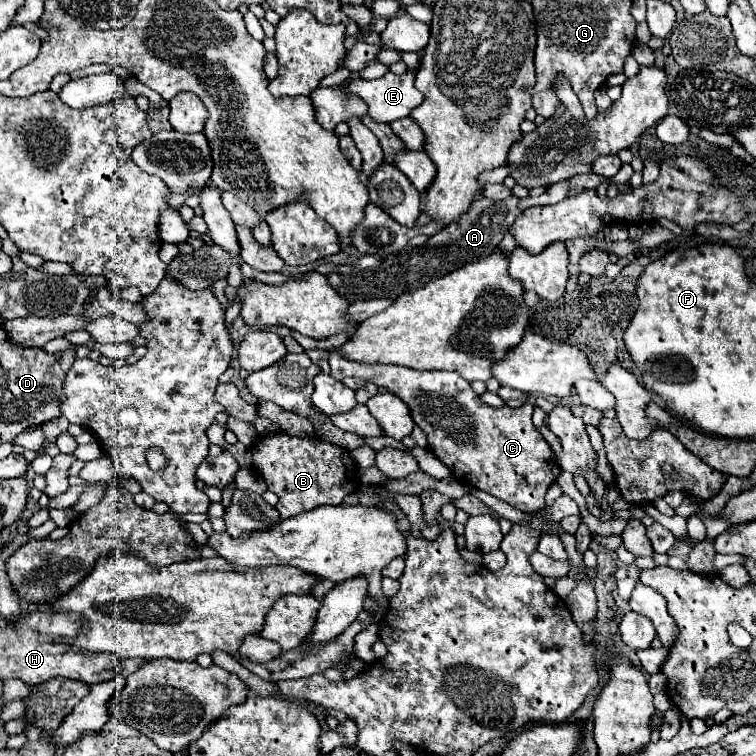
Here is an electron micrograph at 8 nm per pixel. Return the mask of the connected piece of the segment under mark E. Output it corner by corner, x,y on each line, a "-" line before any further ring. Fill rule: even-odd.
409,69
405,75
385,73
379,79
353,79
347,85
349,95
355,95
367,103
367,115
377,123
391,123
395,119
407,117
419,101
423,101
423,93
417,91
415,69

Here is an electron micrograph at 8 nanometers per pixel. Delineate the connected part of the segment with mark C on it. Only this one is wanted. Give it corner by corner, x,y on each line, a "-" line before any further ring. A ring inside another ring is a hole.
331,351
329,365
331,377
337,381
343,381
345,377
361,377
405,401
413,421
429,439
429,451
451,469
459,483
491,493
525,513
535,513
545,507
545,493
559,477
561,469
549,443
531,421
533,405
523,403
517,409
495,409
483,403
471,389
471,383
463,381
463,377
453,371
415,371
399,365
365,365
347,361
337,351

